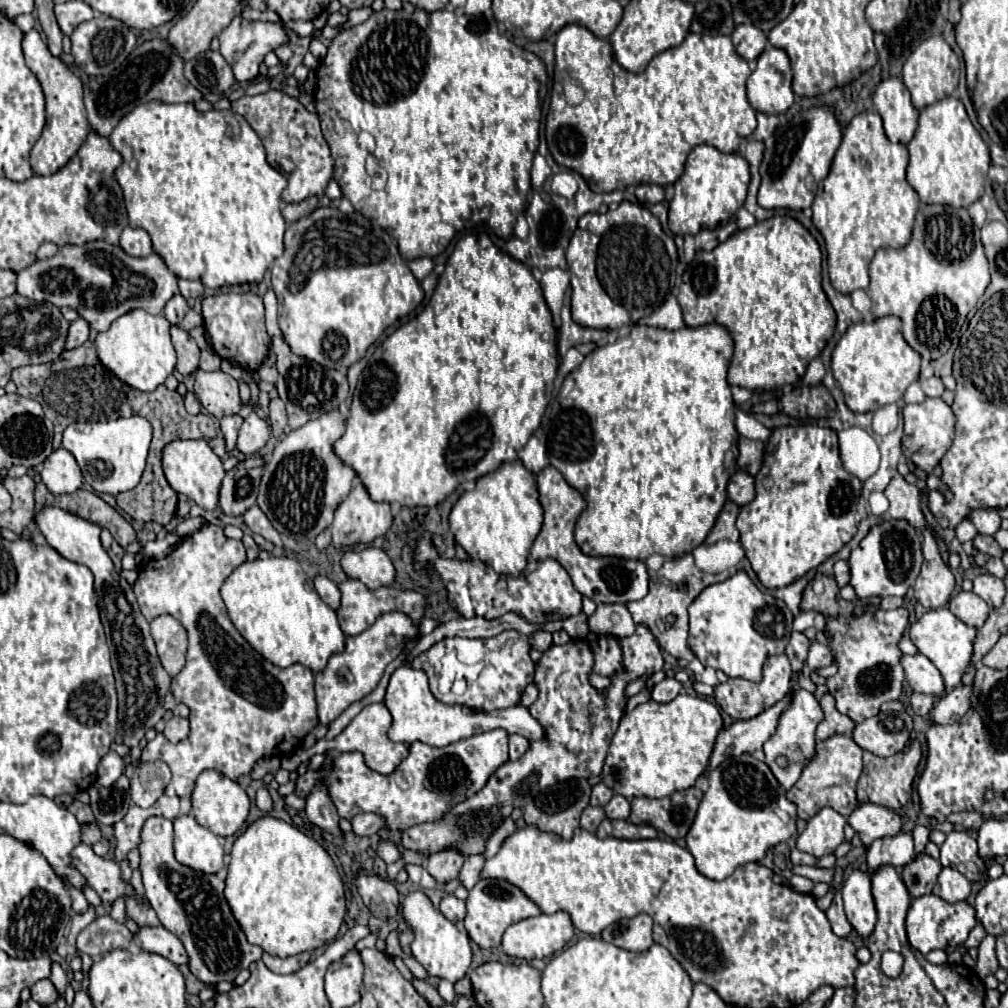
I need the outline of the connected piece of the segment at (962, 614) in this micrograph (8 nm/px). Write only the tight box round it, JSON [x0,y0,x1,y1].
[948,591,988,629]

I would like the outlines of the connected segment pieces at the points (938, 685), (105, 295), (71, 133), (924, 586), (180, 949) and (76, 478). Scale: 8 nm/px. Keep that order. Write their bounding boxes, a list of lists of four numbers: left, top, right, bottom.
[[902,653,944,695],[16,241,178,331],[22,29,90,175],[914,531,954,609],[132,925,188,965],[42,449,82,495]]

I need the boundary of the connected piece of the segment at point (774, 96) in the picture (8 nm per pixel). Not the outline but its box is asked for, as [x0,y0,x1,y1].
[748,47,794,115]

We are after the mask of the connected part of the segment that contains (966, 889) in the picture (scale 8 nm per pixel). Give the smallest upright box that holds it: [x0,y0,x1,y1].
[934,867,970,903]

